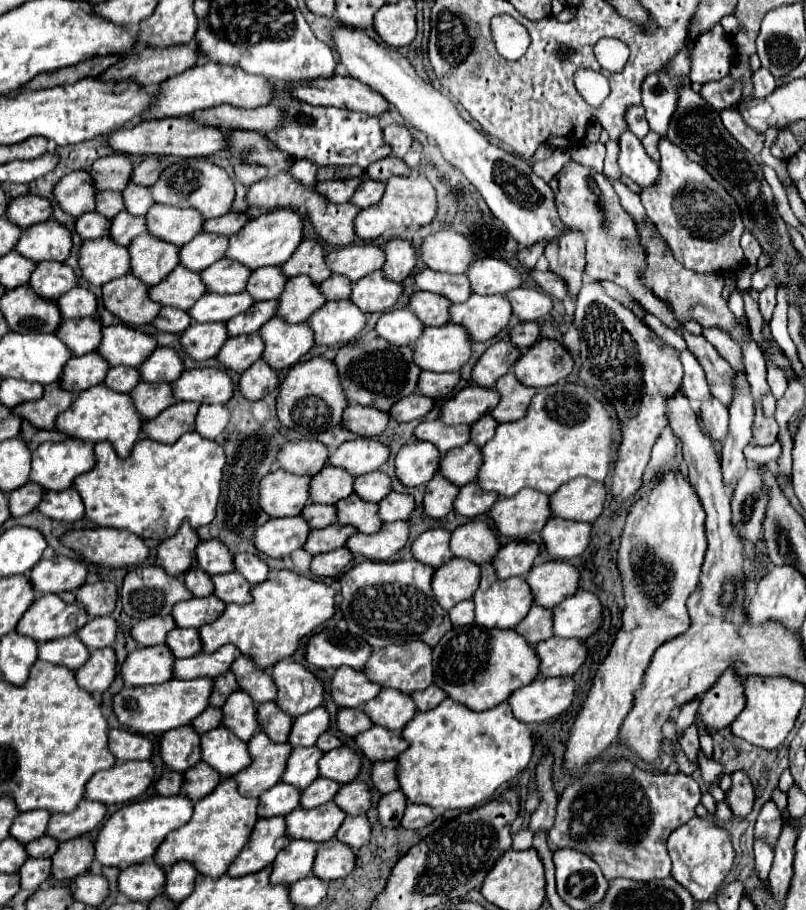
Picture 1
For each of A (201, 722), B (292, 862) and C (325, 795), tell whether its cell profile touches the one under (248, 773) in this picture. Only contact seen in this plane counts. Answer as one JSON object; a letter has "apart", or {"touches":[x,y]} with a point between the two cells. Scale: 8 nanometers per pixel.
{"A":"apart","B":"apart","C":"apart"}

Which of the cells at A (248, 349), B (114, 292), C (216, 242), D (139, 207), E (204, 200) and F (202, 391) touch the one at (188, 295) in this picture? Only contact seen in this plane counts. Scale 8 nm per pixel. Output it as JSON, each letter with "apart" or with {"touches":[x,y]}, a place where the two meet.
{"A":"apart","B":{"touches":[151,300]},"C":{"touches":[188,269]},"D":"apart","E":"apart","F":"apart"}

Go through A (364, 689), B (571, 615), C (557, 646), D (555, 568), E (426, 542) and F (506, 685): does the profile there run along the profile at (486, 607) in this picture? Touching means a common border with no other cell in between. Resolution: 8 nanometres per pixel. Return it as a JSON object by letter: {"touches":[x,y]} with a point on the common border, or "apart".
{"A":"apart","B":"apart","C":"apart","D":{"touches":[529,590]},"E":"apart","F":{"touches":[499,628]}}

